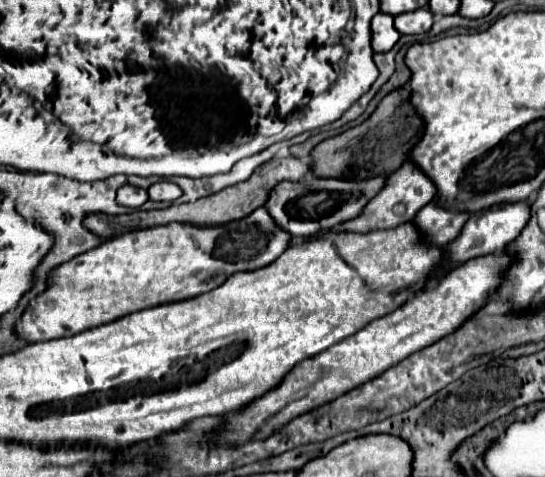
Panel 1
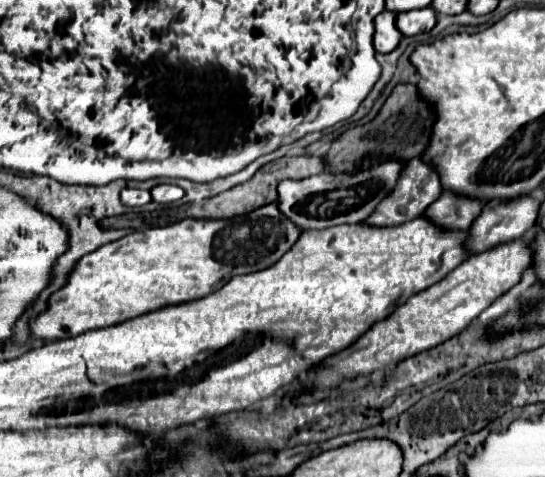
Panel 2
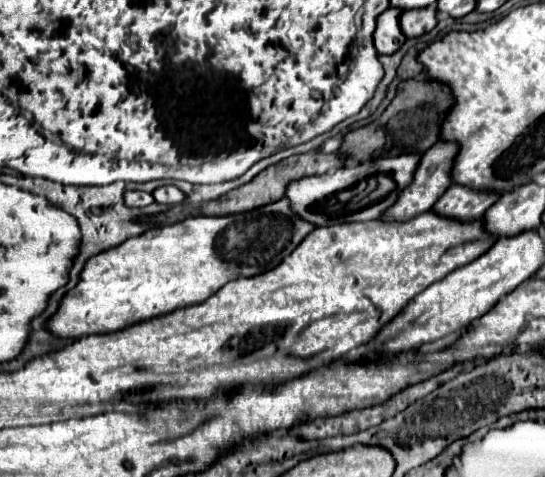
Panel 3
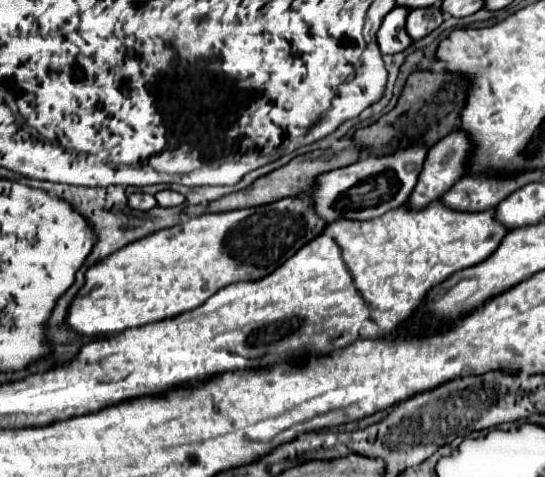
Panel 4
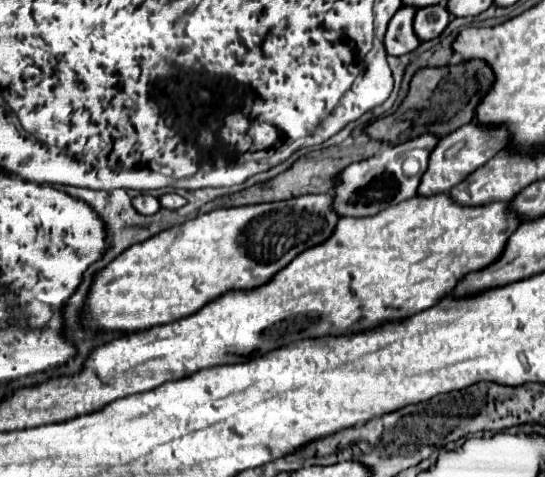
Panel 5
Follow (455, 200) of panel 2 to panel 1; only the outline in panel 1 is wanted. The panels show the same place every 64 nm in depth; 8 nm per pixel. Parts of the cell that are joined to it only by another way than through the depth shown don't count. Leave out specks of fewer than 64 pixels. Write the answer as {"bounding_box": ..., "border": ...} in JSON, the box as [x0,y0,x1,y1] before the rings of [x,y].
{"bounding_box":[414,200,470,244],"border":[[[434,200],[418,212],[414,224],[432,244],[448,244],[462,232],[468,218],[470,214],[464,216],[464,212],[448,212]]]}

